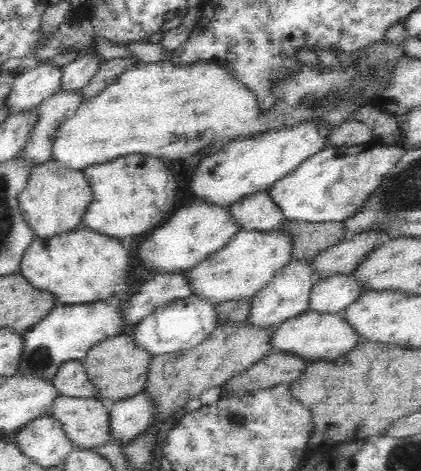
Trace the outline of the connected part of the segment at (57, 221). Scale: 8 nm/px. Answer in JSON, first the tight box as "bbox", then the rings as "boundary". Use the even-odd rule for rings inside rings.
{"bbox":[19,159,93,238],"boundary":[[[48,159],[32,168],[27,187],[19,196],[19,207],[35,237],[49,238],[81,228],[92,201],[93,192],[83,170],[71,170]]]}

